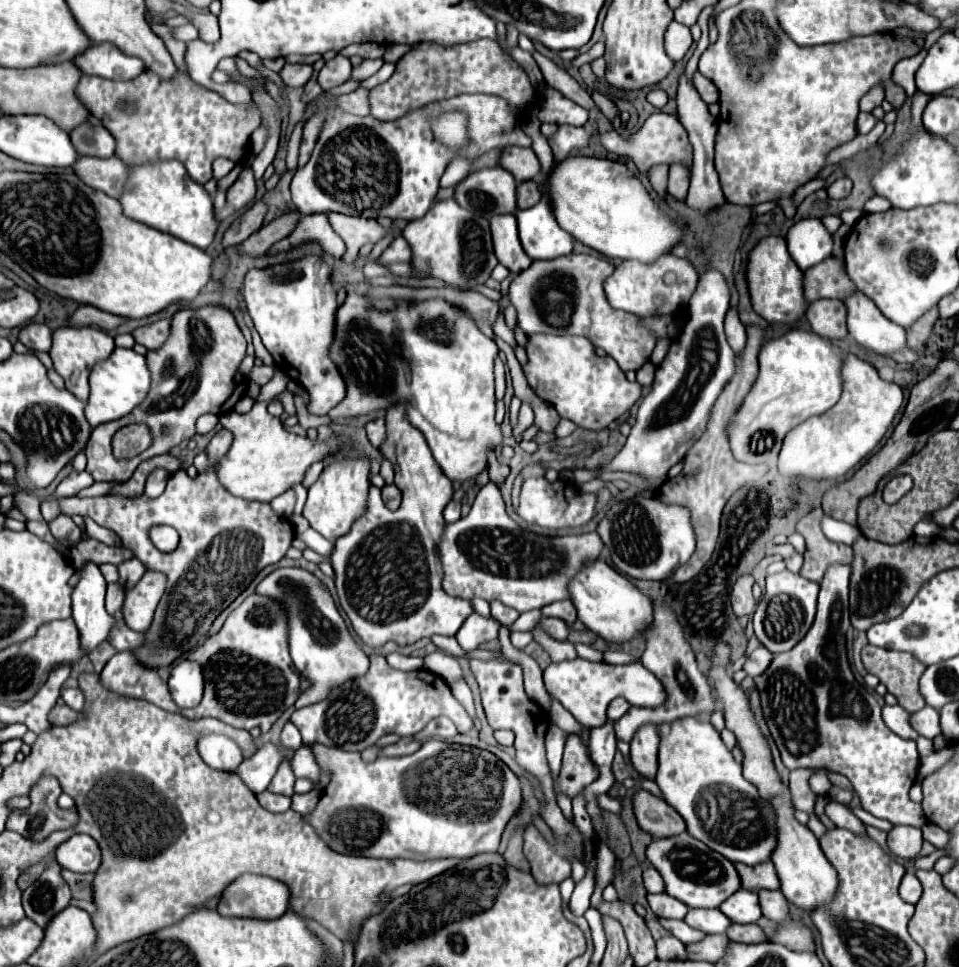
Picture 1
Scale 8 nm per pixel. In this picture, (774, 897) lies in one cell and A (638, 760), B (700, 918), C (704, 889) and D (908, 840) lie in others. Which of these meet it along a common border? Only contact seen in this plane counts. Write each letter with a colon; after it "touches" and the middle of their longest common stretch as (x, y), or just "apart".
A: apart
B: apart
C: apart
D: apart

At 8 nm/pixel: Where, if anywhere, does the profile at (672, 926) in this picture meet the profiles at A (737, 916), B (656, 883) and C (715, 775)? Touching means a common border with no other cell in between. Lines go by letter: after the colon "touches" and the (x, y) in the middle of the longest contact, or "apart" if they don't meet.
A: apart
B: apart
C: apart

